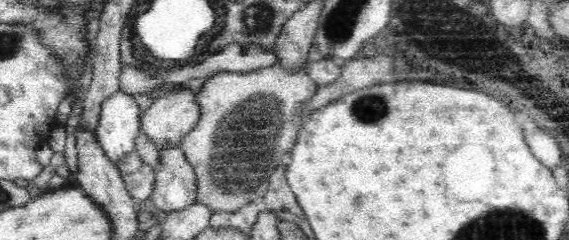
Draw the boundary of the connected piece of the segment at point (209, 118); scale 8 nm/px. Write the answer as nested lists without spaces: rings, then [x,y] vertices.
[[[309,49],[305,64],[297,68],[276,65],[268,70],[251,73],[223,72],[211,76],[205,82],[197,96],[200,96],[204,108],[196,128],[179,141],[188,163],[196,176],[196,198],[207,203],[211,210],[236,209],[246,202],[261,201],[268,189],[270,174],[282,164],[283,159],[297,145],[303,122],[311,113],[309,104],[313,104],[321,87],[308,74],[308,67],[321,61],[321,54]]]

